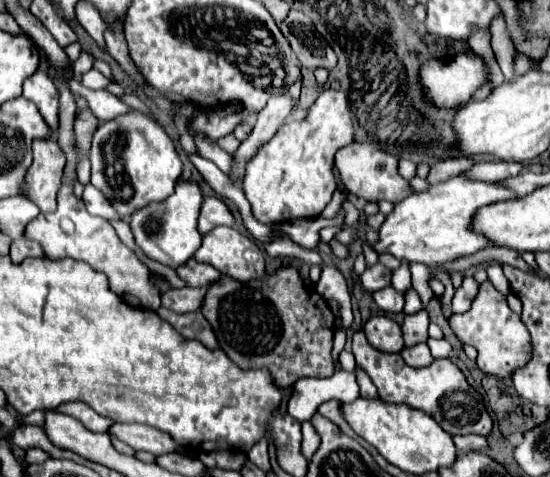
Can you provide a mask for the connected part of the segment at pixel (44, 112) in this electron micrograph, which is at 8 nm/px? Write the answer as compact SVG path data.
M40 69L32 77L28 77L24 81L22 95L40 109L40 115L44 117L46 125L52 129L52 137L56 137L58 135L58 89L50 73L44 73L44 69Z

